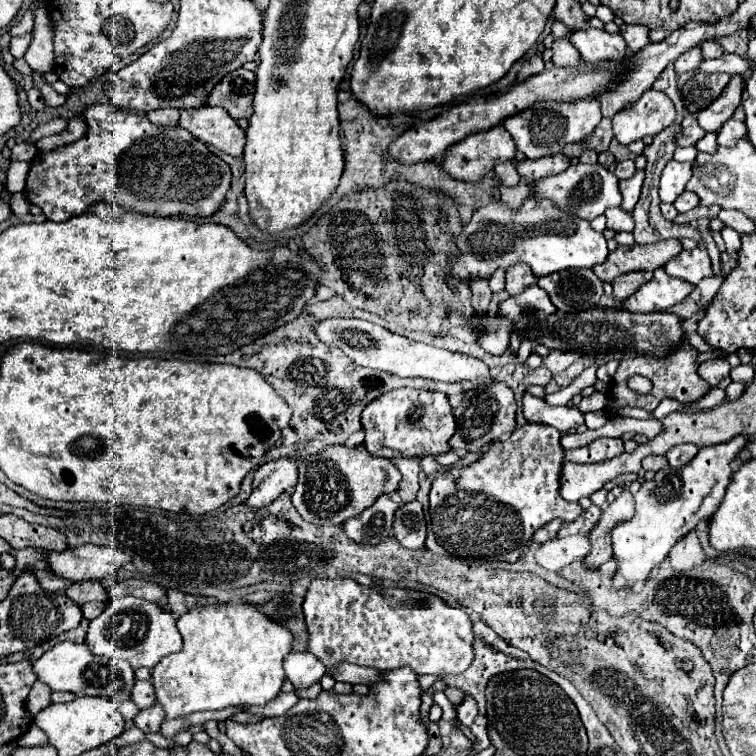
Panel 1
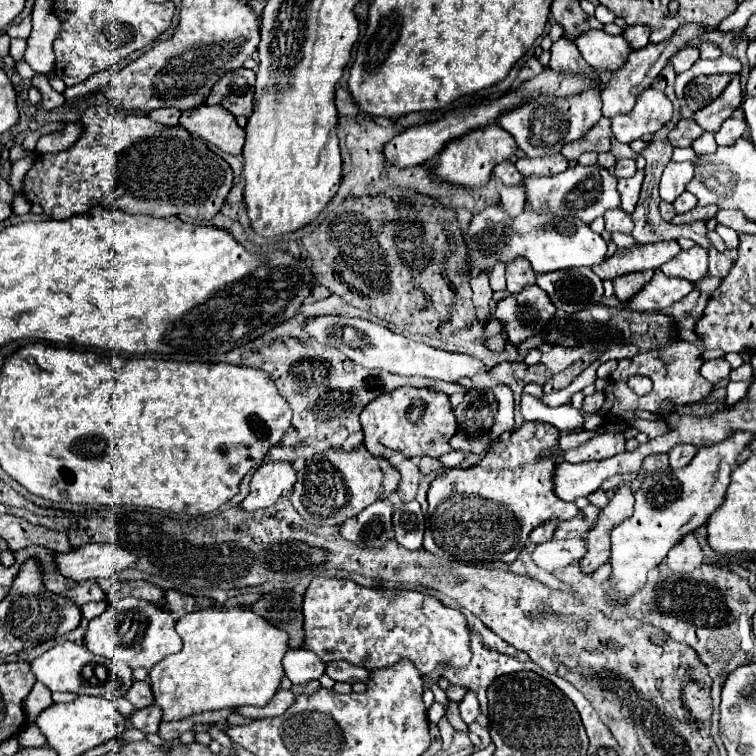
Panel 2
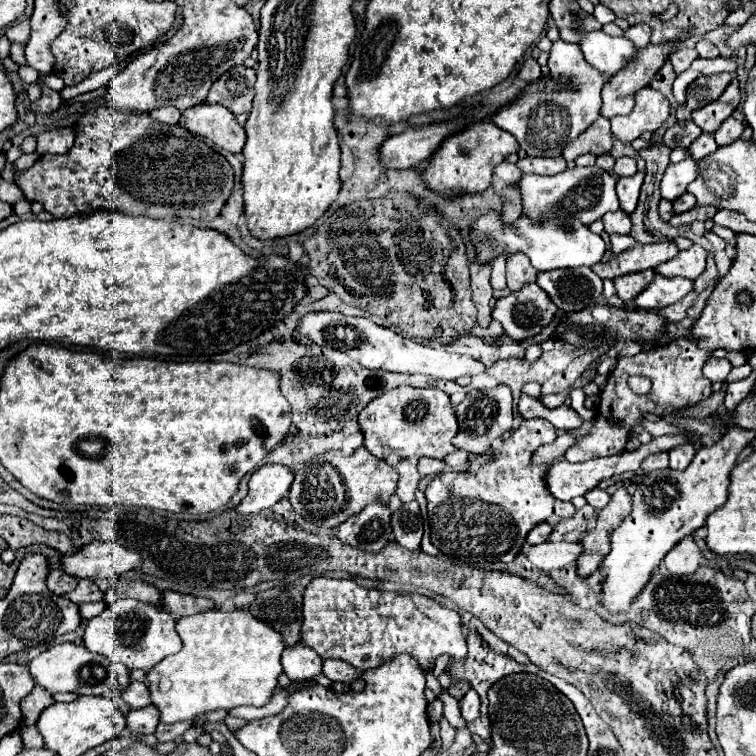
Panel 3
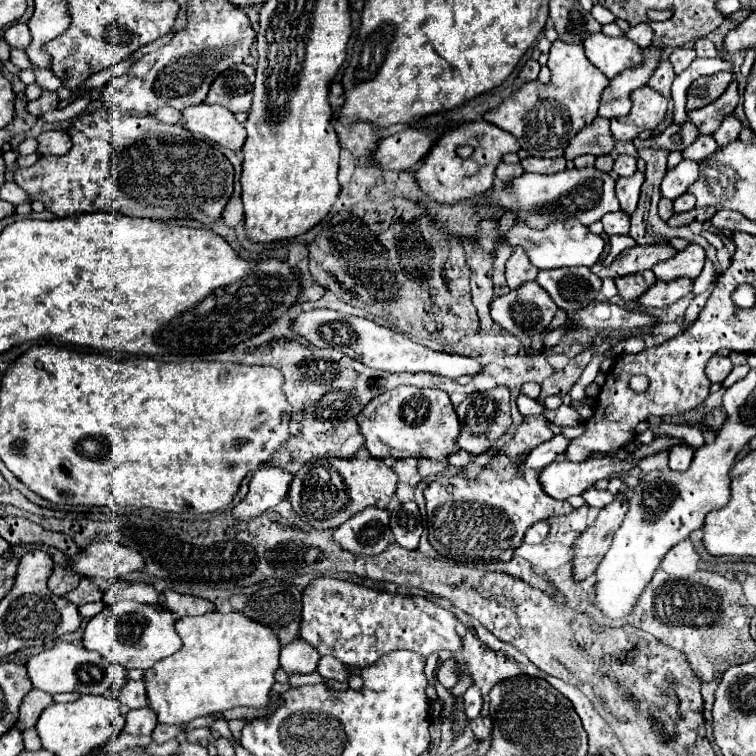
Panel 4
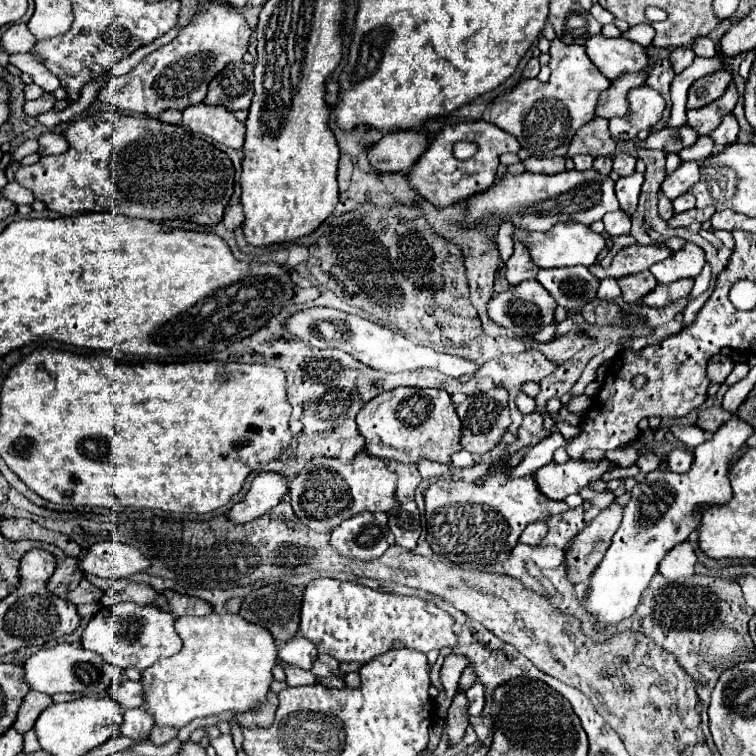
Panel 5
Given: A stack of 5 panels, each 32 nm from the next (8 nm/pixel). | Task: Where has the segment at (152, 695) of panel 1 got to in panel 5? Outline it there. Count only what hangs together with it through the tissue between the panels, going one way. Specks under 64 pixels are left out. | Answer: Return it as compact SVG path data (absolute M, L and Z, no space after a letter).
M122 680L118 688L110 688L110 694L114 700L126 710L126 708L140 708L144 706L144 694L142 694L142 684L132 682L132 680Z

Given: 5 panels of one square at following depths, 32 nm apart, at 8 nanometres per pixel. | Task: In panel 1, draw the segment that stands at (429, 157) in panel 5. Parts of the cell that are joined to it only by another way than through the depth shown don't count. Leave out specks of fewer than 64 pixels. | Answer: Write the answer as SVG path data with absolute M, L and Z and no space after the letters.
M498 126L488 132L478 132L454 144L442 160L442 168L464 182L478 182L486 172L480 168L494 168L500 162L512 162L516 146L506 128Z

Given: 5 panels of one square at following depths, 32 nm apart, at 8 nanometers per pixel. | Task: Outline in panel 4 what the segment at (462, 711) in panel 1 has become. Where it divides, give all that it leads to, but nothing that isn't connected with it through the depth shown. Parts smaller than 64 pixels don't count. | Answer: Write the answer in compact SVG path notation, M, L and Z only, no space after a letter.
M470 686L468 692L464 694L464 714L468 720L474 720L480 716L480 708L482 708L482 696L478 692L476 686Z

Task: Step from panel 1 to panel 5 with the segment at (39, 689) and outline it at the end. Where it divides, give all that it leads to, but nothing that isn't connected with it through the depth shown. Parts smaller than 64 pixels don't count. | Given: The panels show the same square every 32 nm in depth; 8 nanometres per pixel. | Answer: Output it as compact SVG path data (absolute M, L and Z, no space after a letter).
M30 690L20 706L20 712L18 712L18 718L16 718L16 724L14 728L24 734L28 730L34 728L38 716L42 714L44 708L48 708L52 704L52 696L48 694L42 694L42 692L36 692L36 690Z

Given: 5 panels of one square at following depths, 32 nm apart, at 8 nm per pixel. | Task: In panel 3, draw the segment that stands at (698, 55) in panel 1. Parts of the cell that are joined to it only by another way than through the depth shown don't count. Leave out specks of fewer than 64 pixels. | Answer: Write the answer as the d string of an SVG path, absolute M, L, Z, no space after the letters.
M682 46L682 48L678 48L678 50L670 56L670 62L672 62L674 70L680 74L680 72L688 70L690 64L692 64L696 58L698 58L698 52L696 52L692 46Z

